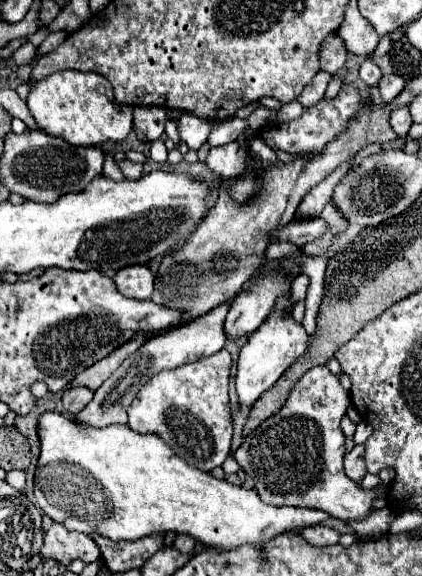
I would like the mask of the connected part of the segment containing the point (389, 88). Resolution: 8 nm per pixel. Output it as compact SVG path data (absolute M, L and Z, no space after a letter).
M382 75L378 83L378 91L384 101L392 101L404 89L404 79L398 75Z

